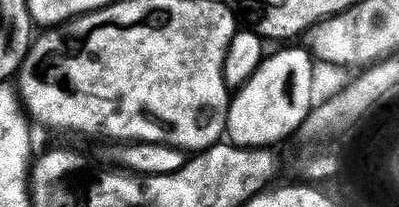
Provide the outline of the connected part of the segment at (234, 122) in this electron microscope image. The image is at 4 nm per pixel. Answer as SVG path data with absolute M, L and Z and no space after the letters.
M307 49L304 50L280 50L277 54L269 53L258 68L258 72L254 72L252 79L235 91L228 108L226 131L231 145L272 148L278 144L275 142L280 142L283 138L290 137L292 133L295 135L299 131L300 126L313 110L312 93L316 90L316 70L312 67L314 58Z

